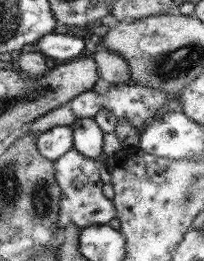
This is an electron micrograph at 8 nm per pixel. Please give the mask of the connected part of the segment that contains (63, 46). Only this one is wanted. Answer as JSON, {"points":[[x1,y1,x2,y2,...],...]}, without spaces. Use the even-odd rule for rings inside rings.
{"points":[[66,30,60,33,45,34,34,45,39,48,39,53,42,52,51,60,68,62,81,56,81,51,84,49,84,40]]}

